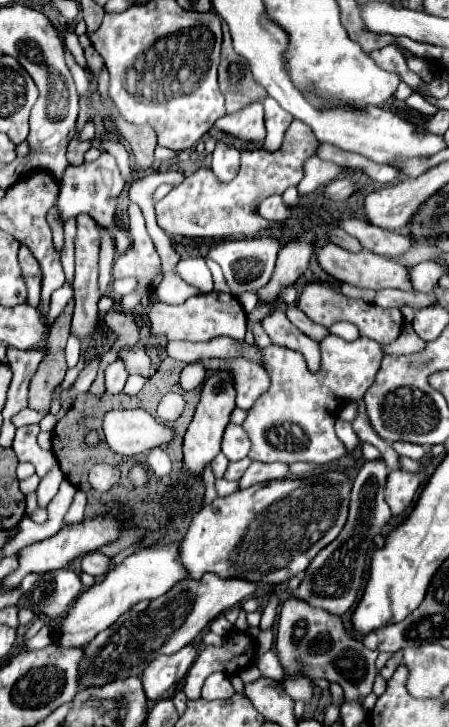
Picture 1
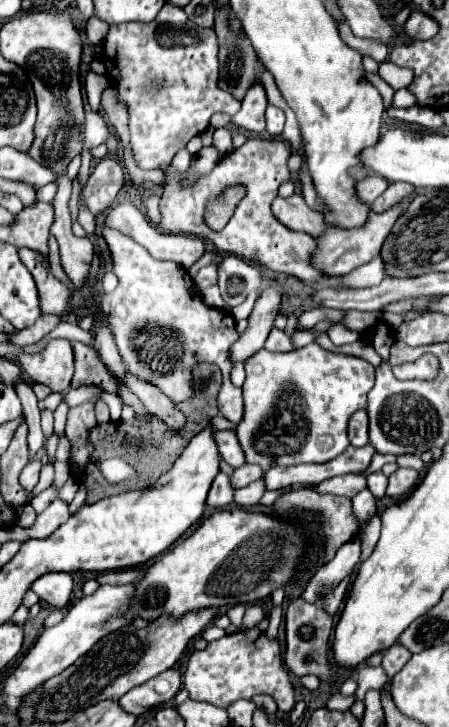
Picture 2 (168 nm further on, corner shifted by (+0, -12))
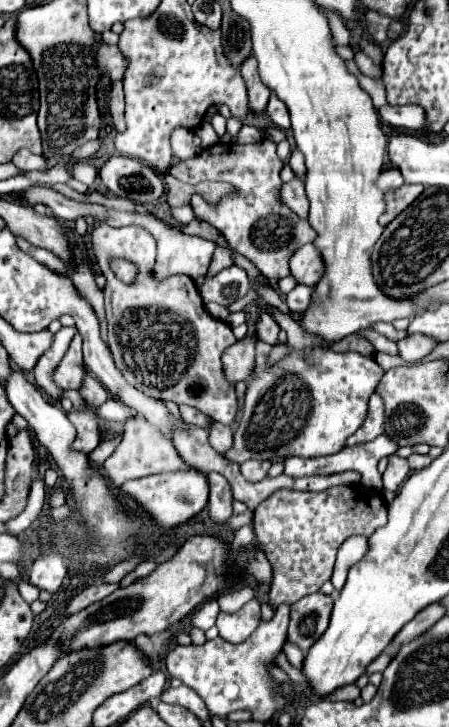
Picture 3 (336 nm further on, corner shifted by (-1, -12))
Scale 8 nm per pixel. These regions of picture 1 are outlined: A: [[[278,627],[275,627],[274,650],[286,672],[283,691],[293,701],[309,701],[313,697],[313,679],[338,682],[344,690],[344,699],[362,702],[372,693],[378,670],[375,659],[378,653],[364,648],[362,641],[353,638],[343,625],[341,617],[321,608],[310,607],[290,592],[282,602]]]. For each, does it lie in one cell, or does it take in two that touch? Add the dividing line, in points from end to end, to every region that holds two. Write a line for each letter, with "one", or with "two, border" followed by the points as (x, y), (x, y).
A: one

